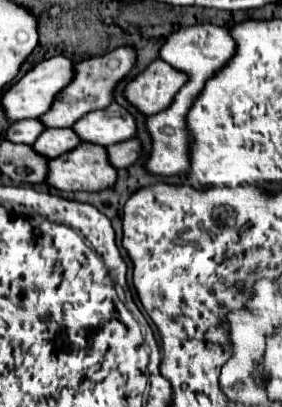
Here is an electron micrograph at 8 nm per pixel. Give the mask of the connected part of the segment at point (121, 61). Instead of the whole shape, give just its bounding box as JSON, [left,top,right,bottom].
[41,45,137,127]

